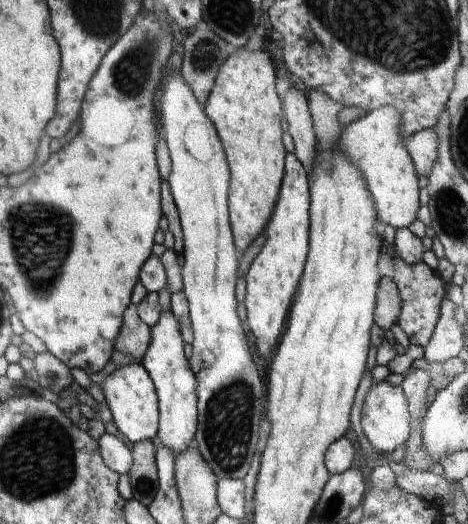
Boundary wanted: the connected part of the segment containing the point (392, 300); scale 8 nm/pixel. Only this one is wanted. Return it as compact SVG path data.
M388 277L380 281L379 301L376 302L375 321L384 331L397 324L401 311L401 300L395 282Z

